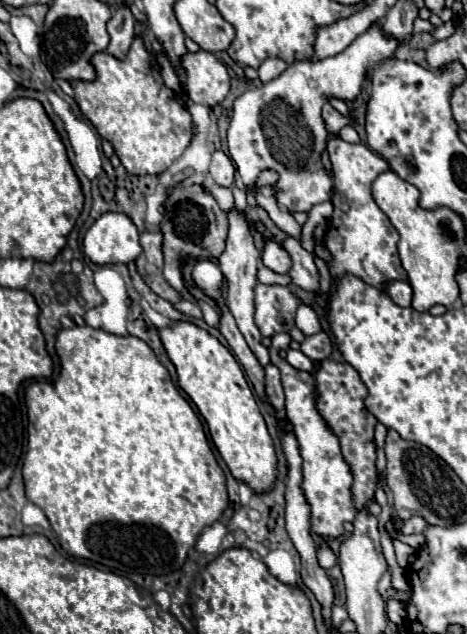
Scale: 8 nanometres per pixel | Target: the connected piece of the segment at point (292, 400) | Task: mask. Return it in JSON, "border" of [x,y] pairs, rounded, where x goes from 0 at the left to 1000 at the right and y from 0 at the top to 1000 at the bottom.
{"border":[[[597,525],[580,532],[576,547],[578,568],[602,585],[602,604],[610,614],[610,642],[615,642],[615,661],[627,670],[627,683],[640,699],[640,711],[649,721],[649,781],[666,800],[666,838],[683,844],[687,850],[722,850],[734,844],[734,825],[756,822],[764,806],[752,790],[752,762],[756,749],[747,733],[739,730],[726,692],[700,677],[700,667],[687,661],[687,655],[675,645],[670,629],[670,591],[653,585],[627,582],[610,566],[597,563],[600,543],[615,543],[606,550],[619,550],[625,533],[617,525]]]}

